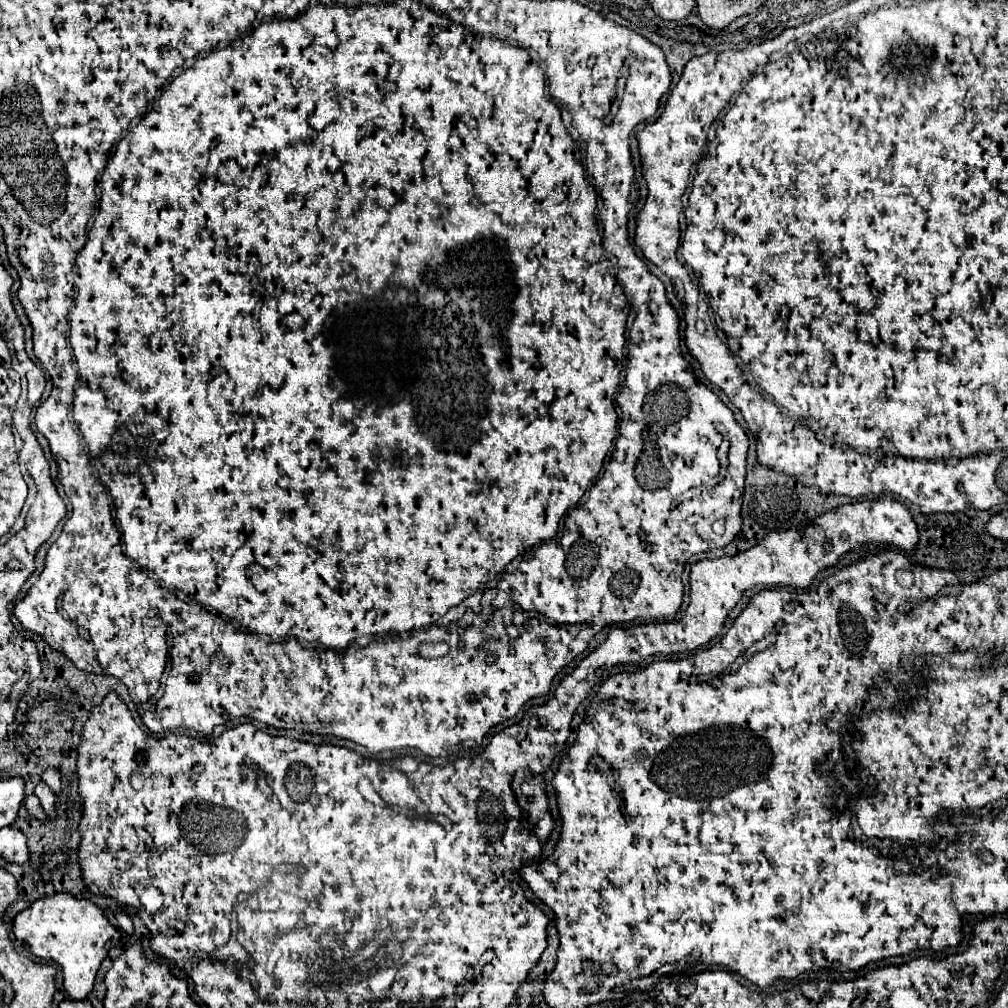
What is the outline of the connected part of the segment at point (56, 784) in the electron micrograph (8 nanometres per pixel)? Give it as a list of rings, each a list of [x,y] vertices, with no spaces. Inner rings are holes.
[[[48,769],[48,771],[42,775],[42,779],[44,779],[44,783],[46,783],[54,793],[60,791],[60,771],[58,771],[58,769]]]

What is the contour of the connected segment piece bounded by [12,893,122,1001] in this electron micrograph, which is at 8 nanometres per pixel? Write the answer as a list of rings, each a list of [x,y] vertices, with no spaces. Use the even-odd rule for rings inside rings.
[[[66,893],[50,895],[34,901],[30,907],[20,911],[14,921],[14,935],[20,943],[34,947],[34,955],[56,961],[62,967],[64,989],[70,999],[86,999],[92,991],[96,971],[108,949],[120,941],[120,931],[112,927],[100,907],[88,899],[76,899]]]

